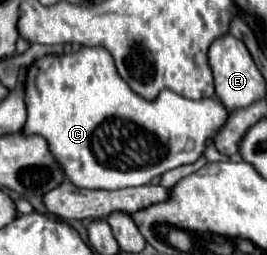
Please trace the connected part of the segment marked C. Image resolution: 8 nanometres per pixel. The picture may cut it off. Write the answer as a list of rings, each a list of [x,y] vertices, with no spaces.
[[[80,46],[78,50],[70,52],[70,54],[60,54],[60,56],[44,56],[40,60],[36,60],[30,68],[28,68],[28,76],[26,76],[26,112],[28,112],[28,118],[26,118],[26,124],[22,128],[22,134],[24,136],[32,136],[32,134],[38,134],[38,136],[44,136],[48,140],[48,148],[52,152],[52,156],[56,156],[56,162],[60,164],[60,168],[64,168],[64,176],[78,188],[100,188],[100,190],[118,190],[118,188],[128,188],[128,186],[144,186],[144,184],[150,184],[152,178],[156,176],[162,176],[164,172],[172,170],[172,168],[178,168],[182,164],[192,164],[198,160],[200,154],[204,154],[204,142],[208,138],[214,138],[216,132],[220,130],[220,126],[226,122],[228,118],[228,108],[216,100],[216,98],[202,98],[202,100],[188,100],[172,90],[164,90],[160,92],[160,96],[156,96],[156,100],[144,100],[142,96],[138,96],[136,92],[132,92],[132,88],[120,78],[120,74],[116,72],[116,66],[114,66],[114,60],[110,56],[108,50],[104,48],[86,48],[86,46]]]

